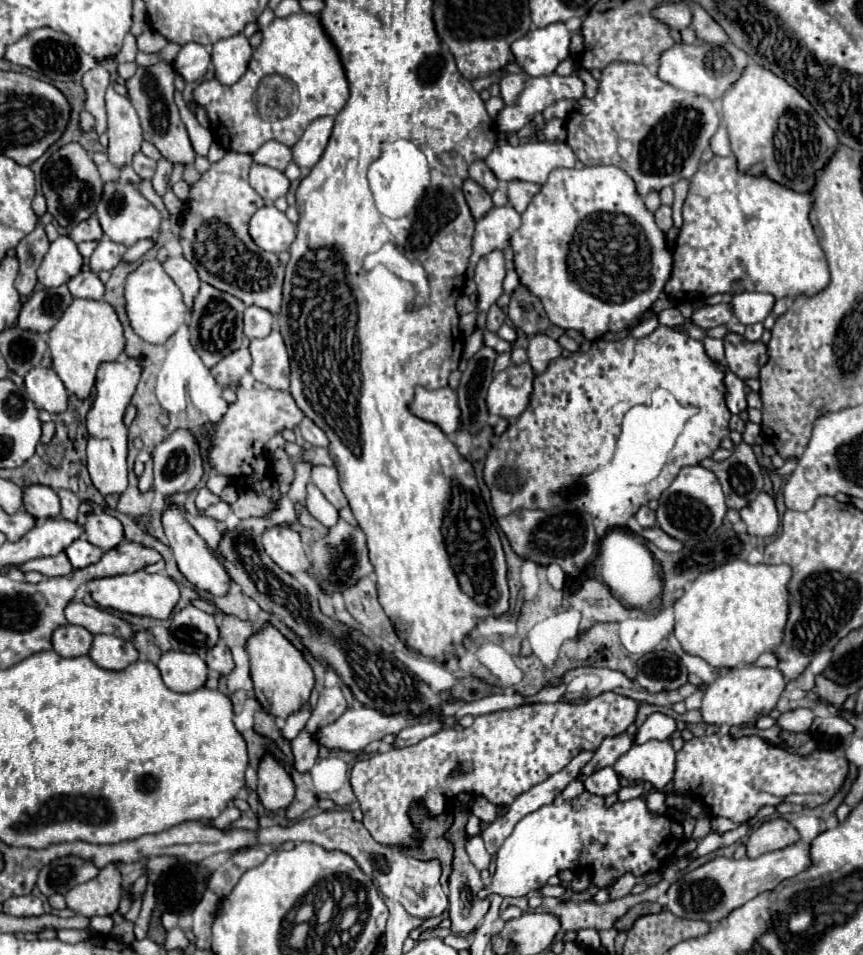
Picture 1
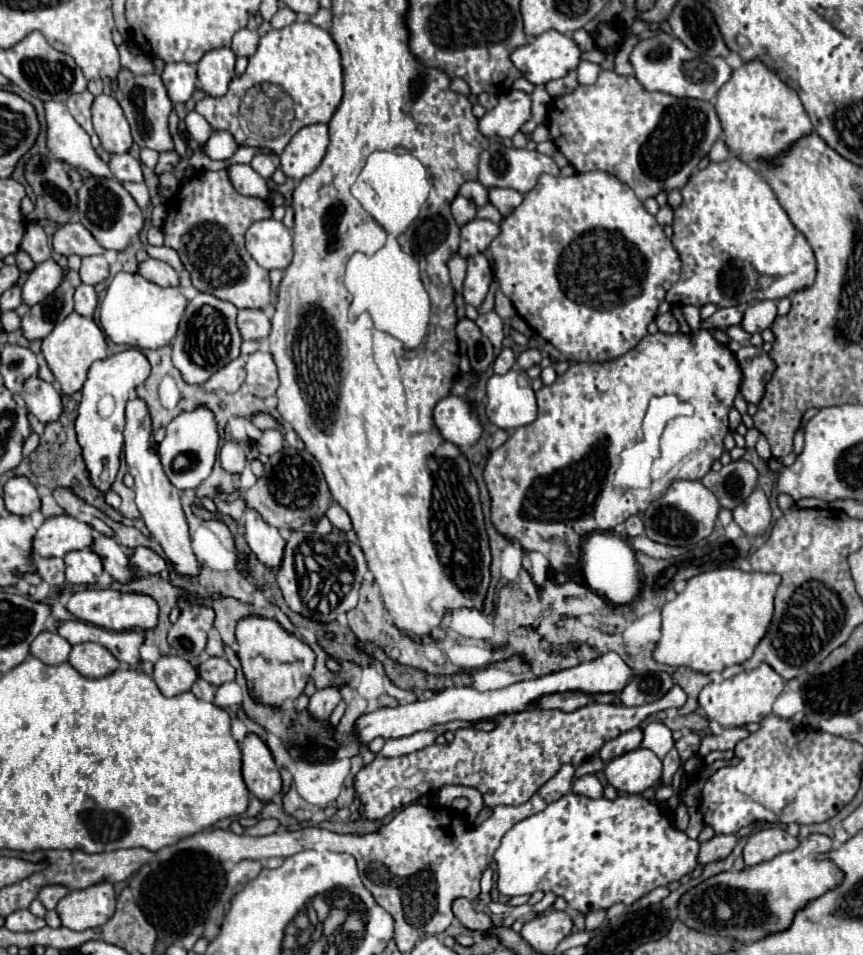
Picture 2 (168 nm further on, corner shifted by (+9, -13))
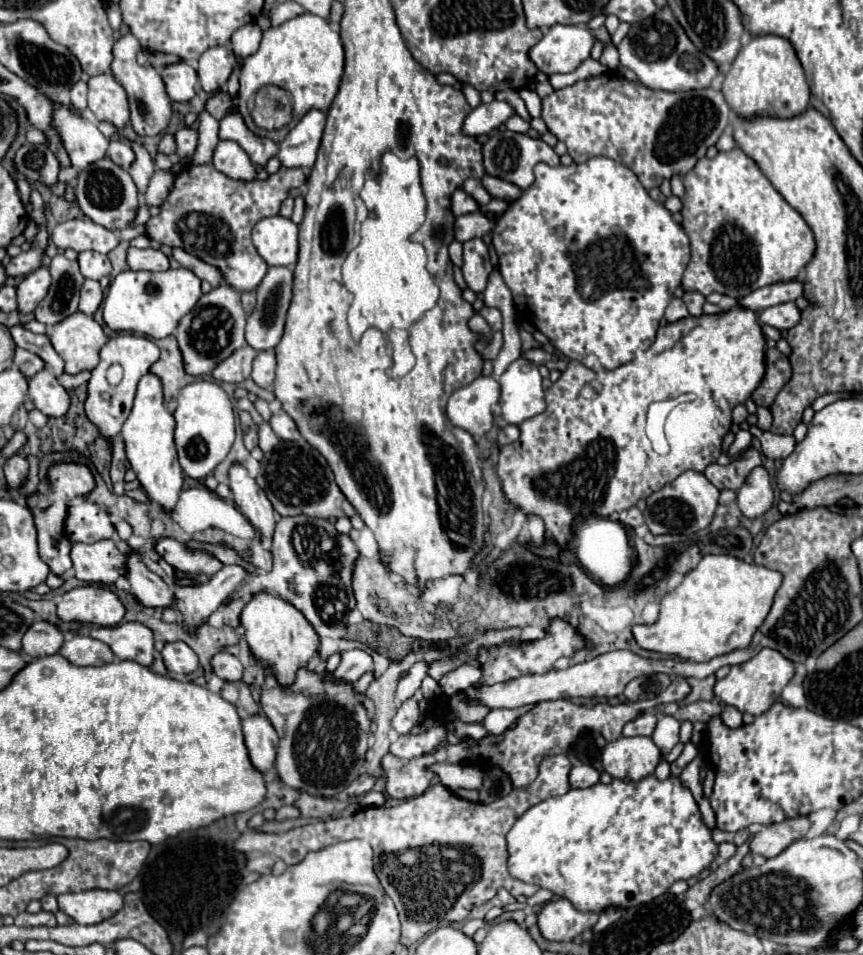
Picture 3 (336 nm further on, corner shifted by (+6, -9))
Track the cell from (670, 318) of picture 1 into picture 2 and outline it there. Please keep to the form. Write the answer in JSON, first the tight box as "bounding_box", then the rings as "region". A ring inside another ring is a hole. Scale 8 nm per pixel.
{"bounding_box":[656,311,680,333],"region":[[[670,311],[658,315],[658,317],[656,317],[656,325],[658,325],[658,329],[660,329],[662,333],[678,333],[678,329],[680,329],[676,317],[674,317]]]}

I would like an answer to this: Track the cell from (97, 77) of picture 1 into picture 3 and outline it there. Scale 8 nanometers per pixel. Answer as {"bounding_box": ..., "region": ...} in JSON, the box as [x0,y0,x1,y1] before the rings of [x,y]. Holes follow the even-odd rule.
{"bounding_box":[71,81,87,111],"region":[[[79,81],[77,85],[73,85],[73,89],[71,89],[71,105],[77,111],[87,109],[87,83],[85,81]]]}

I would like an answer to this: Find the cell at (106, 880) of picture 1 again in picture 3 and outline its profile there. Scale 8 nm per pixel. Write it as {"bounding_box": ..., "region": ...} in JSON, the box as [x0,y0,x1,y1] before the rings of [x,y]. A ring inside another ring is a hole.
{"bounding_box":[57,889,123,925],"region":[[[91,889],[81,893],[65,893],[57,897],[59,907],[79,925],[93,925],[113,917],[121,905],[123,897],[117,891],[105,889]]]}

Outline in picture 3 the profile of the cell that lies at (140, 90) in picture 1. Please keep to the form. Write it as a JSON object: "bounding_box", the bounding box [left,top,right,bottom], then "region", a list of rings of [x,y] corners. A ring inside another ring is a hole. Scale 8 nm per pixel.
{"bounding_box":[111,33,171,137],"region":[[[131,33],[123,35],[113,47],[115,59],[111,63],[111,71],[127,93],[129,107],[131,107],[131,125],[133,125],[135,133],[141,137],[147,137],[147,135],[153,137],[153,135],[163,133],[171,121],[171,99],[165,91],[165,83],[163,83],[161,75],[153,67],[143,67],[137,63],[139,49],[141,49],[141,45],[139,45],[137,37],[133,37]]]}

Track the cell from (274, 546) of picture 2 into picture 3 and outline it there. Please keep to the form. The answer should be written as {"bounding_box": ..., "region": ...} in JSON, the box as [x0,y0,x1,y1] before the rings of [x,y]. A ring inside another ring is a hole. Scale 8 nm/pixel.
{"bounding_box":[229,465,277,539],"region":[[[233,465],[229,471],[229,487],[233,491],[235,505],[241,513],[253,523],[255,529],[261,531],[263,537],[271,539],[277,527],[275,511],[265,497],[265,491],[251,479],[243,465]]]}

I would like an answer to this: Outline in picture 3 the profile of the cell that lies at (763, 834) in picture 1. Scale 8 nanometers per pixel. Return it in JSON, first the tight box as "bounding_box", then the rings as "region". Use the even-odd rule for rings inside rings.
{"bounding_box":[749,817,811,857],"region":[[[795,817],[795,819],[785,819],[781,823],[767,825],[757,835],[753,835],[749,843],[751,853],[763,855],[763,857],[775,857],[793,841],[805,837],[809,827],[811,823],[807,817]]]}

